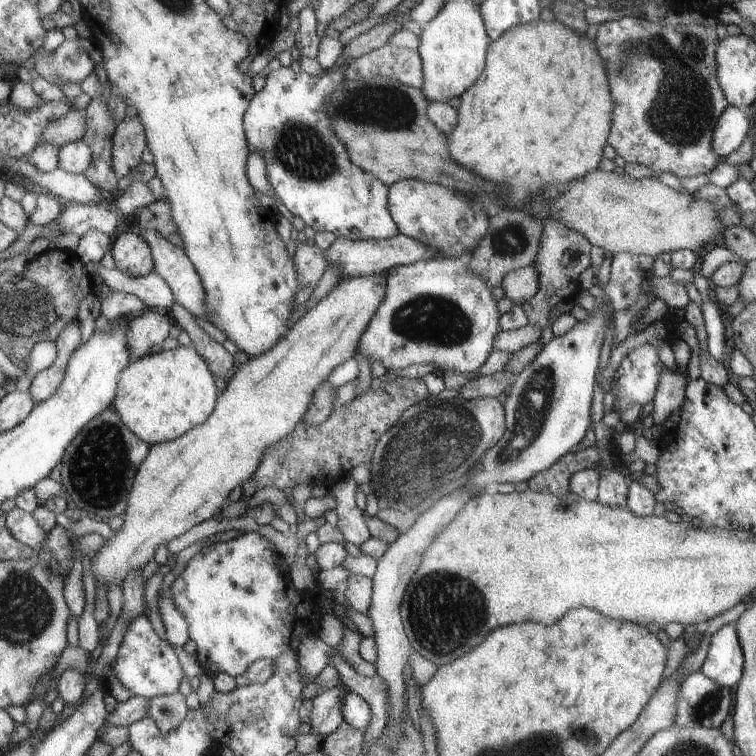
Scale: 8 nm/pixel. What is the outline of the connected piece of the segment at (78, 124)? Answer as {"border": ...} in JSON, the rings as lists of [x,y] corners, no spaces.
{"border":[[[72,108],[64,118],[53,121],[40,136],[42,142],[62,147],[71,141],[83,139],[87,133],[86,116],[84,112]]]}

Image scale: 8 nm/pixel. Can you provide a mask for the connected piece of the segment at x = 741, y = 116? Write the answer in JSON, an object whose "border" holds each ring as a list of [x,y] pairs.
{"border":[[[729,105],[719,118],[719,125],[715,128],[712,140],[712,150],[720,156],[720,160],[736,151],[747,138],[751,123],[746,111]]]}

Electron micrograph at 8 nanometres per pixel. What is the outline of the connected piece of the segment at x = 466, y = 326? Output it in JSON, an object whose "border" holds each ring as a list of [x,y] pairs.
{"border":[[[441,258],[418,261],[414,264],[397,265],[387,271],[388,286],[380,308],[360,337],[360,353],[370,366],[378,362],[389,370],[402,370],[412,364],[434,364],[436,371],[462,372],[473,376],[486,362],[494,336],[498,336],[500,318],[496,302],[492,298],[492,286],[468,268],[469,258]]]}

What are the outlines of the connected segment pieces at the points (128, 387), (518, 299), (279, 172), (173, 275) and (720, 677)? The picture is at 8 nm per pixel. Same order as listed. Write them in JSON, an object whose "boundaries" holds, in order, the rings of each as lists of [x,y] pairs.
{"boundaries":[[[[179,345],[133,361],[119,377],[112,407],[127,427],[149,446],[176,440],[208,420],[218,401],[216,382],[207,361],[193,345]]],[[[534,265],[512,270],[501,284],[505,296],[515,305],[522,305],[526,300],[534,298],[535,293],[538,292],[538,286],[540,286],[540,280]]],[[[274,66],[252,98],[243,122],[246,124],[248,148],[264,154],[268,164],[270,186],[286,208],[299,216],[314,232],[331,232],[348,240],[388,240],[399,234],[398,224],[388,211],[388,186],[351,162],[346,146],[336,138],[326,114],[326,102],[332,90],[340,88],[345,74],[341,66],[322,76],[293,72],[290,67]]],[[[139,228],[138,233],[151,246],[156,273],[168,284],[178,305],[184,306],[193,316],[206,321],[204,288],[192,262],[182,248],[174,246],[156,230]]],[[[724,625],[709,639],[707,657],[700,671],[716,684],[730,689],[742,680],[746,661],[736,626]]]]}

